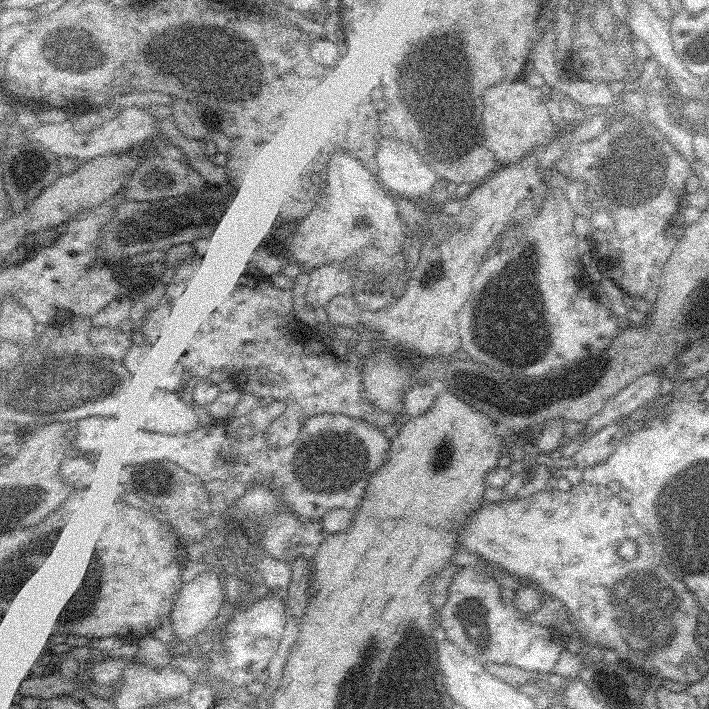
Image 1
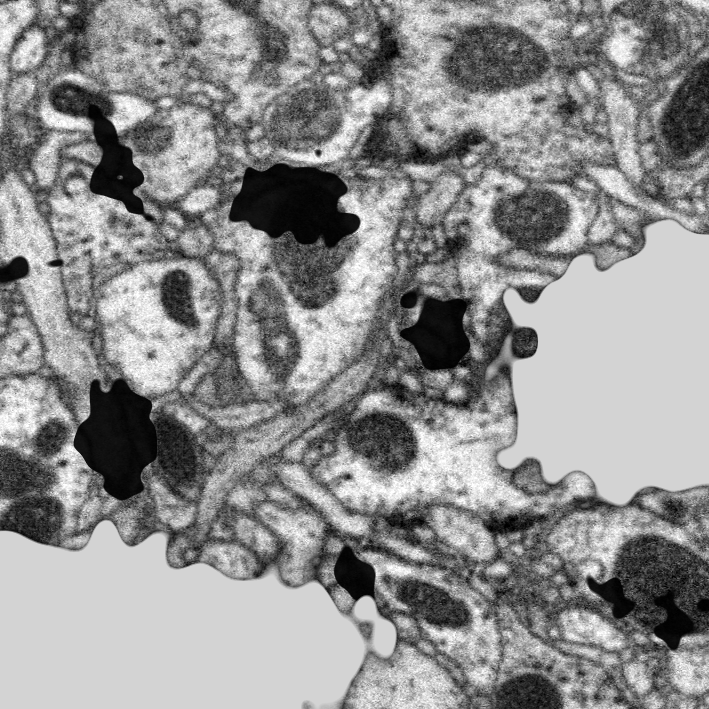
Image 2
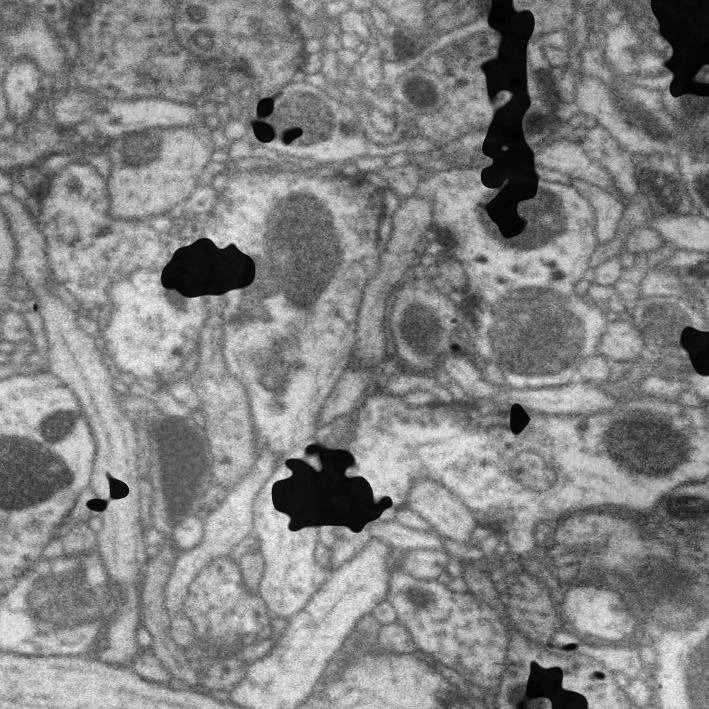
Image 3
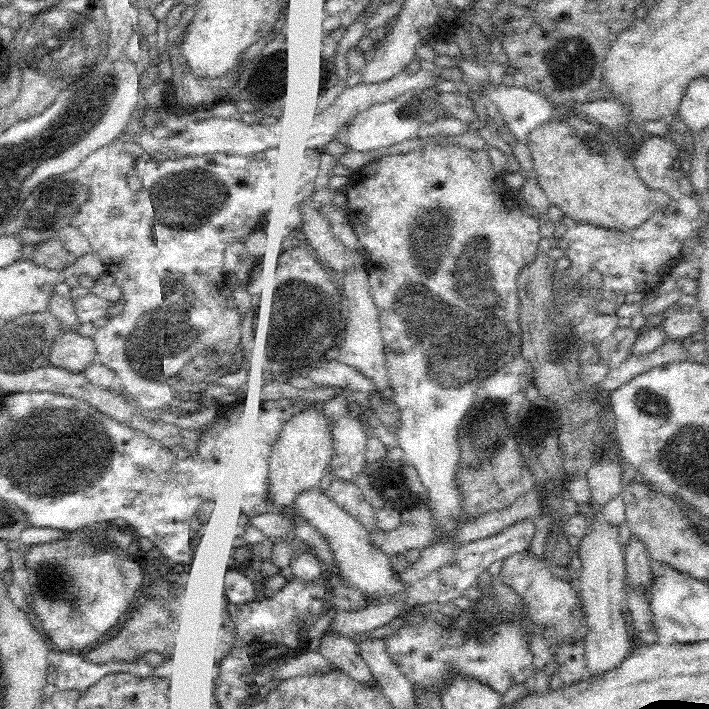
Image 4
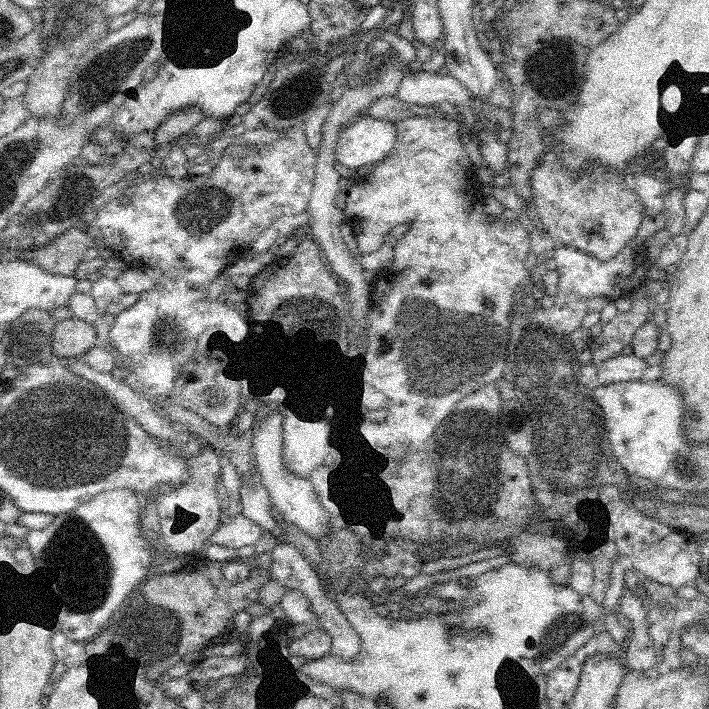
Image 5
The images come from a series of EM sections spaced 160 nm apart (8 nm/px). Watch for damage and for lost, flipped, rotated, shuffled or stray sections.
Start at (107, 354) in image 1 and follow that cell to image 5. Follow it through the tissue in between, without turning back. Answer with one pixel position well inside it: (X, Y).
(72, 338)

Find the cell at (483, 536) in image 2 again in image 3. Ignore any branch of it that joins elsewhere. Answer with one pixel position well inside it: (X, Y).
(447, 517)

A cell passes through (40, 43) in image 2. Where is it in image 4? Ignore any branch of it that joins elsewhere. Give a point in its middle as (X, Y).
(702, 100)

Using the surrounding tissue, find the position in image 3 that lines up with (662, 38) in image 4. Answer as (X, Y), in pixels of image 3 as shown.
(58, 49)

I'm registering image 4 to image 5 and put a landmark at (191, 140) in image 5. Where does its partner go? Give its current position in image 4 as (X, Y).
(178, 125)

